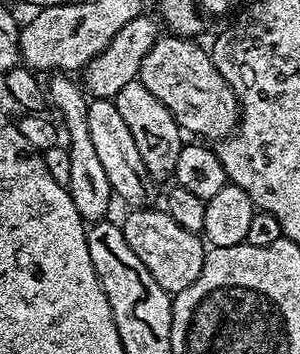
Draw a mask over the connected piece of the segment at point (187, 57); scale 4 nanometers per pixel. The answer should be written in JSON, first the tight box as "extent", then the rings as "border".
{"extent":[138,35,238,142],"border":[[[163,35],[154,43],[152,50],[144,54],[138,79],[145,88],[152,90],[152,94],[156,94],[156,98],[160,98],[183,133],[190,135],[191,132],[194,135],[191,137],[217,142],[226,139],[238,127],[238,100],[228,82],[224,82],[216,70],[209,51],[194,43],[198,42],[185,36]]]}

